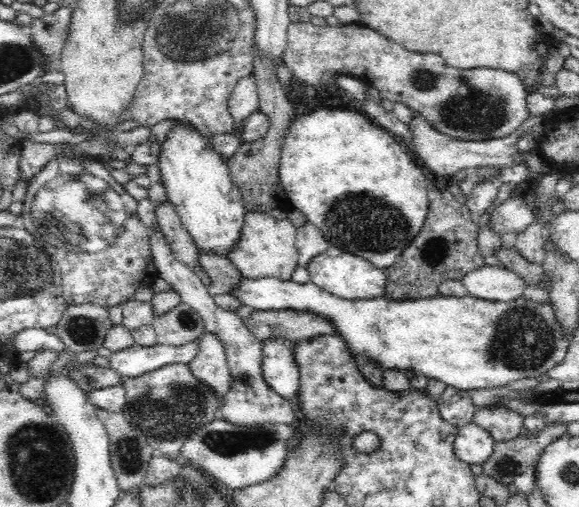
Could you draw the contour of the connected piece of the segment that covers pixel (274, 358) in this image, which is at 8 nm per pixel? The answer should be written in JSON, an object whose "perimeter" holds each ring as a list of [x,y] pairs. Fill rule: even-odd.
{"perimeter":[[[283,338],[261,340],[262,370],[265,383],[283,400],[291,400],[295,408],[295,395],[299,390],[299,370],[294,362],[294,343]]]}

